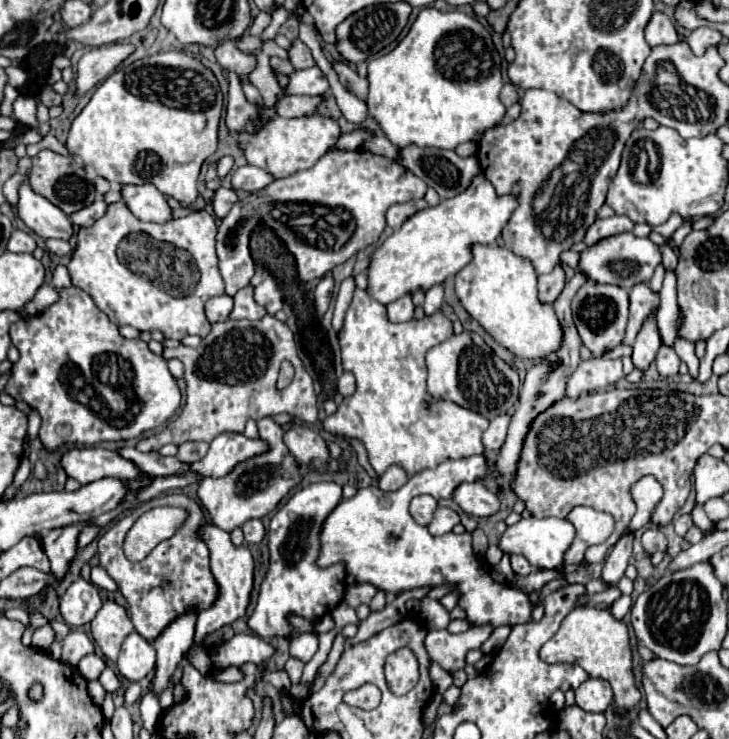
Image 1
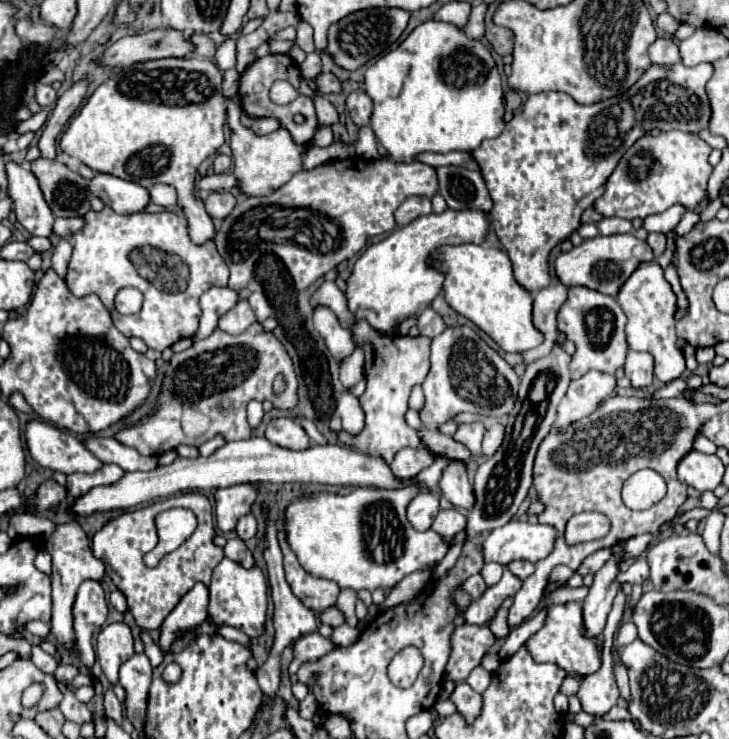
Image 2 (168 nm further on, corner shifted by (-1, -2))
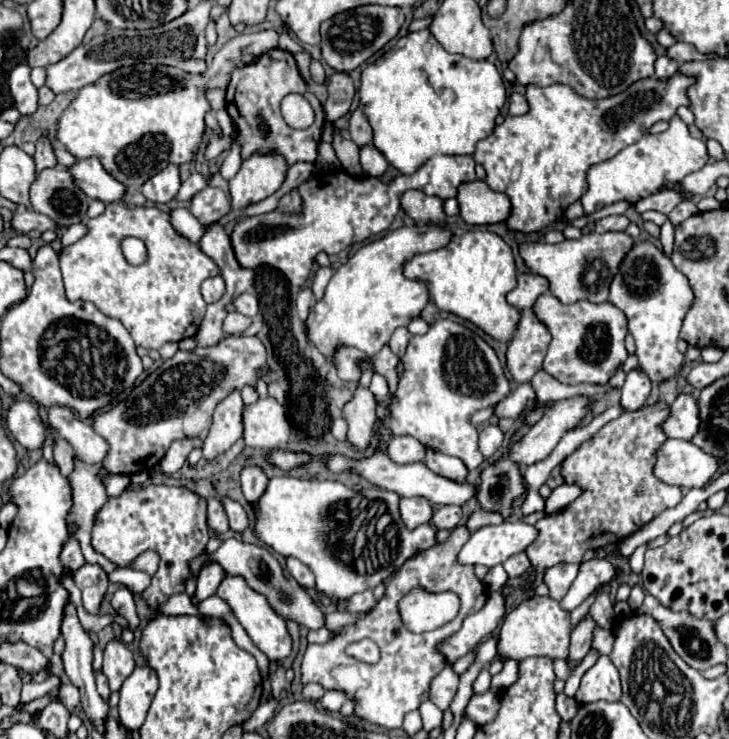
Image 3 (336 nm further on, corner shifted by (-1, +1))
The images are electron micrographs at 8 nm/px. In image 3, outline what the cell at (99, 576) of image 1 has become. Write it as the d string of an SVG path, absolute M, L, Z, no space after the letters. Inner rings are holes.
M119 588L113 594L111 606L115 608L117 614L127 618L129 628L137 628L139 626L139 618L137 618L137 612L135 612L135 594L129 588Z

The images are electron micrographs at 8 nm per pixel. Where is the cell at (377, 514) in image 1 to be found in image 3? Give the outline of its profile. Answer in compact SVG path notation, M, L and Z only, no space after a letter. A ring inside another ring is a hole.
M285 474L273 476L261 498L253 502L251 508L255 512L253 534L277 554L285 558L293 556L309 566L317 578L317 592L337 600L337 604L385 582L411 554L435 544L435 532L431 528L405 528L399 514L399 496L383 488L363 488L355 492L335 480L301 480ZM339 500L351 504L351 530L357 530L363 540L363 544L359 544L361 548L357 546L357 556L351 564L339 564L339 560L331 556L327 536L323 536L323 528L327 528L327 508L339 504Z

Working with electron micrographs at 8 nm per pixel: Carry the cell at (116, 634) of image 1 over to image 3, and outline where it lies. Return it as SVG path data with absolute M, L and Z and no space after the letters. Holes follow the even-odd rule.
M111 640L105 648L101 670L109 678L109 686L113 692L121 690L121 684L133 672L133 668L135 668L133 654L119 640Z

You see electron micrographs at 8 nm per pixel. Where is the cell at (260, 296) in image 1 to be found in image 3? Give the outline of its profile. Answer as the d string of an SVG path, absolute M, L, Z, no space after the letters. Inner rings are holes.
M241 294L241 296L237 296L233 300L233 306L243 316L255 316L259 312L259 302L257 302L255 294Z

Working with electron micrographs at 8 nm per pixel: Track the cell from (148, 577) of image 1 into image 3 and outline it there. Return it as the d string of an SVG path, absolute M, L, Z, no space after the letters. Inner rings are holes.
M147 484L143 488L127 486L123 494L107 496L107 502L97 512L91 530L91 544L121 568L129 566L129 562L145 550L161 554L159 570L153 574L151 586L141 594L149 608L155 610L159 604L169 600L169 596L185 590L183 580L191 578L189 560L203 554L209 540L205 516L207 500L187 488L165 484Z

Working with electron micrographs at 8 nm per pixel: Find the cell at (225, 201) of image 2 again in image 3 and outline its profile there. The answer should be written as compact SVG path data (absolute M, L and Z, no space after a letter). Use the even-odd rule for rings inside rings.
M207 186L207 188L203 188L201 192L197 192L191 198L189 210L199 222L213 224L213 222L217 222L221 216L225 216L231 210L231 202L223 194L223 190Z

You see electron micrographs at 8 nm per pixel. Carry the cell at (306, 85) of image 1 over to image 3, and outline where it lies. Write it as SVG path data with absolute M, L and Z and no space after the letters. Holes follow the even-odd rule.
M333 72L329 76L327 90L329 90L329 98L323 104L323 108L325 108L327 120L335 122L335 120L339 120L341 116L345 116L349 112L353 96L355 96L355 84L353 84L349 74Z

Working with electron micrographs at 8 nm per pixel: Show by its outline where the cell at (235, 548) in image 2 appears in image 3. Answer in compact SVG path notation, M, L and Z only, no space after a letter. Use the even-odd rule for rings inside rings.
M229 538L225 540L215 552L211 552L209 556L205 554L205 560L203 556L197 556L189 562L189 570L191 570L191 576L197 578L199 576L199 570L201 570L201 564L203 562L219 562L227 574L231 576L241 576L247 586L259 594L263 594L269 602L269 606L283 618L283 620L291 620L299 626L305 626L307 630L317 630L321 626L325 626L325 614L321 612L319 604L311 598L311 594L301 588L293 578L287 578L279 560L263 546L255 546L255 544L245 544L237 538Z

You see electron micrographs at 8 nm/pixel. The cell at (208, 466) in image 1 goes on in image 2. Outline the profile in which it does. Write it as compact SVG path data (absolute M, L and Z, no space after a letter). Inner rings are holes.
M249 437L249 439L241 439L241 441L227 441L223 447L219 447L213 455L209 457L195 457L195 459L185 459L185 457L177 457L171 465L165 467L157 467L153 471L135 471L135 473L125 473L119 481L109 483L109 485L97 485L93 489L89 489L87 493L79 495L77 499L73 499L73 503L67 507L67 513L73 517L89 517L93 513L107 513L107 511L115 511L115 509L129 509L135 507L139 503L147 503L147 501L155 501L159 497L169 497L175 495L179 491L187 491L187 489L219 489L219 487L229 487L229 485L237 485L237 483L257 483L257 481L269 481L269 483L319 483L319 485L353 485L353 487L381 487L381 489L395 489L395 487L403 487L407 483L399 483L393 475L391 469L375 457L357 453L353 449L341 447L341 445L317 445L317 447L309 447L305 451L291 451L285 447L279 447L275 443L271 443L267 437Z

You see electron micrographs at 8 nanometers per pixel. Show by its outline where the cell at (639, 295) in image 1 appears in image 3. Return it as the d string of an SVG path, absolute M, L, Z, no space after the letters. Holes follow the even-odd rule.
M637 240L621 260L619 272L611 282L609 302L627 316L628 332L635 338L639 366L649 380L663 382L675 376L683 366L683 354L677 350L679 330L685 314L695 302L693 288L663 250L647 240Z

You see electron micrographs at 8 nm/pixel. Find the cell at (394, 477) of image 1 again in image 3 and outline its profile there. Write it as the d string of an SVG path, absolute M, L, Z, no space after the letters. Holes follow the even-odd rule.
M395 436L389 440L389 458L397 464L411 464L423 460L423 444L413 436Z

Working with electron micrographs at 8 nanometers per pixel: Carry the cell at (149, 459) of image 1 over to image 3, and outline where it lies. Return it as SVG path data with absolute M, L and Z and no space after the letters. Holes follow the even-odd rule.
M49 406L49 422L57 434L71 442L75 456L87 464L97 464L107 456L107 442L93 432L91 424L77 418L75 412L67 406Z

